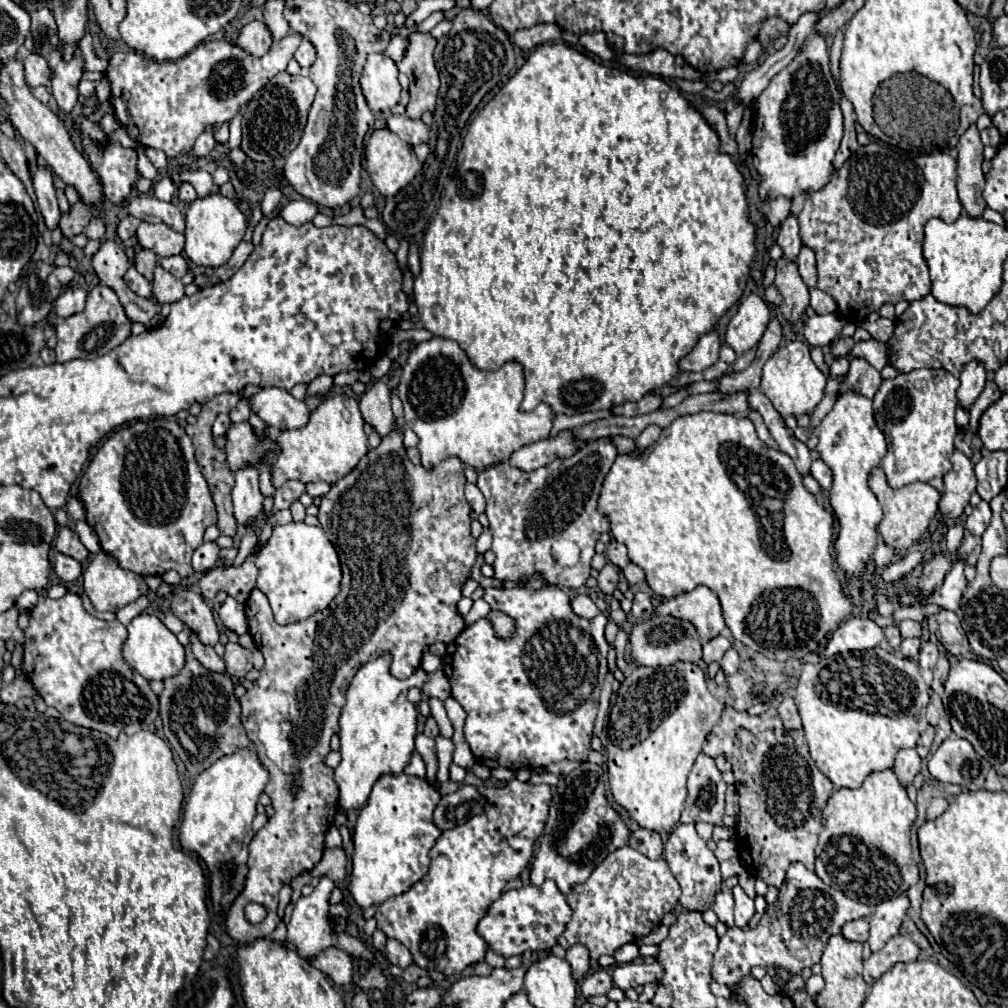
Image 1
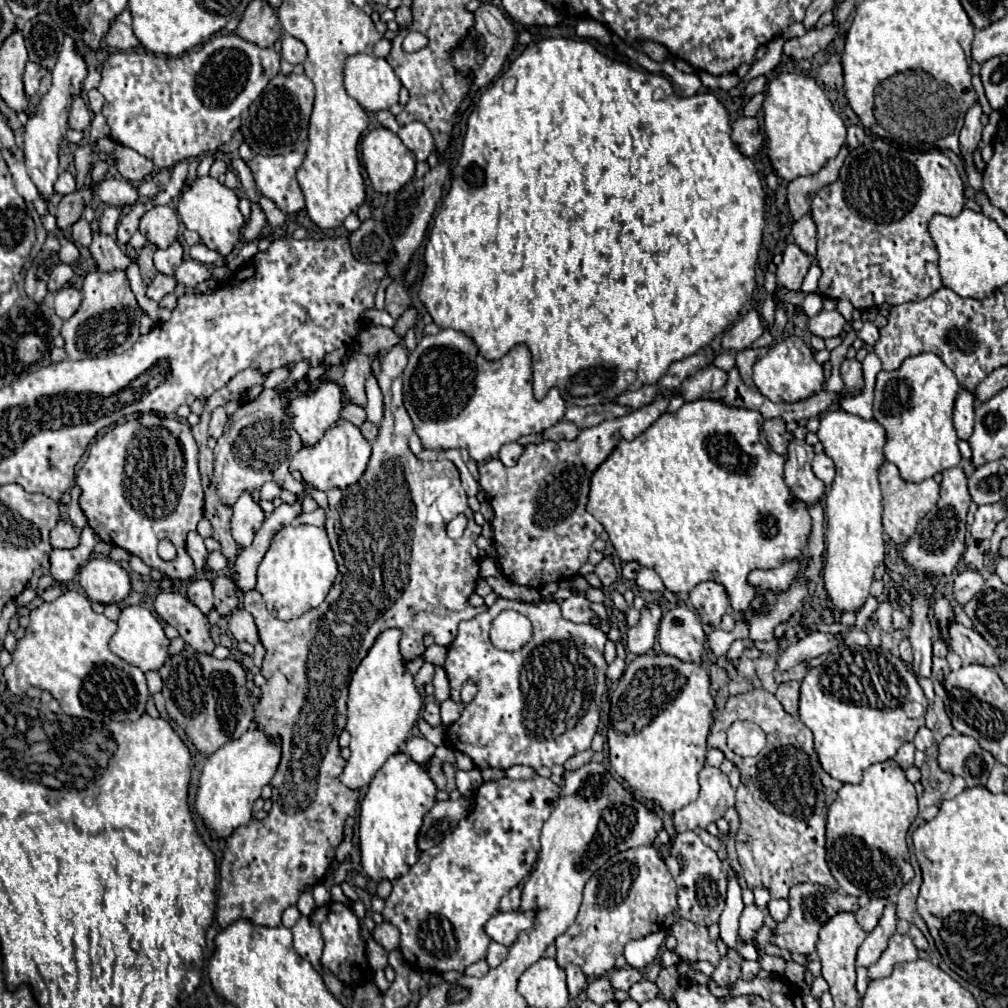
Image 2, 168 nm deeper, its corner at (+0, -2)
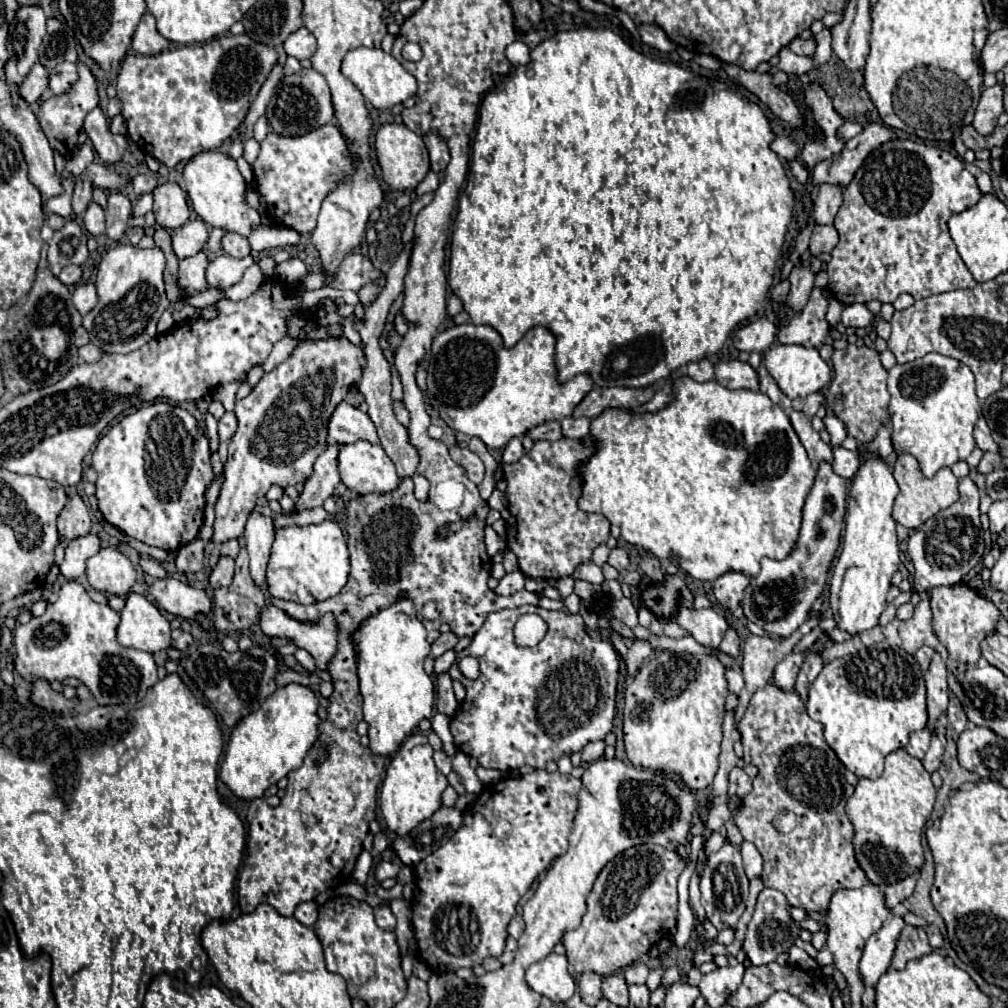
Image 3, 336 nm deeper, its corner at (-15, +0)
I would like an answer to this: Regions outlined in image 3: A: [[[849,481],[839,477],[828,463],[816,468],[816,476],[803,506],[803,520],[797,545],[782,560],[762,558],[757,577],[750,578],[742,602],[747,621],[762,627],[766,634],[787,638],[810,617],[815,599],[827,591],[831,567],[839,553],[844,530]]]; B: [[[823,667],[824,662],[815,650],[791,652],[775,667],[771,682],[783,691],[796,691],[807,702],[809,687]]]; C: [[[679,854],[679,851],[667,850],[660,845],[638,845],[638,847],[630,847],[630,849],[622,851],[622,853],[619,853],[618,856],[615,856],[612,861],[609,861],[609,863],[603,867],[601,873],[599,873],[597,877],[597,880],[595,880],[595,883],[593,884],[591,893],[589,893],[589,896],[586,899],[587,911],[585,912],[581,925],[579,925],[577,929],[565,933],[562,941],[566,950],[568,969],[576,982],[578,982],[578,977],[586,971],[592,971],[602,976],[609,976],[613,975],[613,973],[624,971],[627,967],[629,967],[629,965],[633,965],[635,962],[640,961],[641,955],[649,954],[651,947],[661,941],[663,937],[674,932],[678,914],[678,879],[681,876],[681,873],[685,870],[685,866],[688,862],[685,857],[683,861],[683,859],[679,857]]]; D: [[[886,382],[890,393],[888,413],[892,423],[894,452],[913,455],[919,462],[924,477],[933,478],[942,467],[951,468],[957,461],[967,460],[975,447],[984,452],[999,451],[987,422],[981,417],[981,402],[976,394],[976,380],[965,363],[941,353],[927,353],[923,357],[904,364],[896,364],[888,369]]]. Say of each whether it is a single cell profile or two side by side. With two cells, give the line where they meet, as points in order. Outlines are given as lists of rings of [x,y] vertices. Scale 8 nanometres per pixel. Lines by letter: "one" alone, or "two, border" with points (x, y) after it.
A: one
B: two, border (809, 650), (800, 664), (793, 683), (794, 689)
C: one
D: two, border (981, 417), (974, 424), (972, 430), (976, 446)

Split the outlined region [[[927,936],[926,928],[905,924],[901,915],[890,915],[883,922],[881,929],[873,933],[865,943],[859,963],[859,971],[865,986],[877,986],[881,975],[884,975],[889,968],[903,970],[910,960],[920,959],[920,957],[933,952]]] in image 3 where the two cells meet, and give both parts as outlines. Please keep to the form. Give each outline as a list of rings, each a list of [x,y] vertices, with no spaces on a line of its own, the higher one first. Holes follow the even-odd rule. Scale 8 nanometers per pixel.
[[[890,915],[879,931],[867,939],[859,971],[865,986],[877,986],[877,982],[890,968],[890,963],[897,947],[897,941],[905,927],[905,920],[901,915]]]
[[[905,924],[901,937],[897,941],[890,968],[903,970],[910,960],[920,959],[933,952],[927,936],[926,928]]]

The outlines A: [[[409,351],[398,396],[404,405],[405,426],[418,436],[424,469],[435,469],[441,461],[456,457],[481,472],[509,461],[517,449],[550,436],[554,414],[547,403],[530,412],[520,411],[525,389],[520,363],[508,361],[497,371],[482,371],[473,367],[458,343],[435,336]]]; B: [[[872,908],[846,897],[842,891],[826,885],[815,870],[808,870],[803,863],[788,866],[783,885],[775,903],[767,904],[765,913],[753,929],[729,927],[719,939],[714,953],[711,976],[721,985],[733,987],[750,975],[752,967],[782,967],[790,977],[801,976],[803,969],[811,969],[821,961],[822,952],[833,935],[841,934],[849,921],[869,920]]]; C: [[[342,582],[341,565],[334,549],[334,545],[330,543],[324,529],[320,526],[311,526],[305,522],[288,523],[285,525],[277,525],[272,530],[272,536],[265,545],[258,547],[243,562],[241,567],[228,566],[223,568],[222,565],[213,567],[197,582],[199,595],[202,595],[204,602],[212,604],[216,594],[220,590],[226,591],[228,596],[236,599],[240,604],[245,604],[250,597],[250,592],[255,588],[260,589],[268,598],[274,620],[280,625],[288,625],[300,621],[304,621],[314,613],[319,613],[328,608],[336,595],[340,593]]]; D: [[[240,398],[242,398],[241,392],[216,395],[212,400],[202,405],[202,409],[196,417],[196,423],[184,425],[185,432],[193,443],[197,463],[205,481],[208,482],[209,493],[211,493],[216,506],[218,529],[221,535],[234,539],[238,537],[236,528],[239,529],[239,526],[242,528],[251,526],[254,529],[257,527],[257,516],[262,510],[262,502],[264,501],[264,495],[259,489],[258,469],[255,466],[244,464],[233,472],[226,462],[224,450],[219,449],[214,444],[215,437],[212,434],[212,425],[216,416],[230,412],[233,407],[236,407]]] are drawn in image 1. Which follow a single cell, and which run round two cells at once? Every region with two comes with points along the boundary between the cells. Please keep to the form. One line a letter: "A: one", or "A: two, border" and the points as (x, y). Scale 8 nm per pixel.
A: one
B: one
C: two, border (256, 552), (254, 564), (258, 571), (256, 578), (257, 587)
D: two, border (235, 472), (230, 497), (233, 517), (239, 525)

